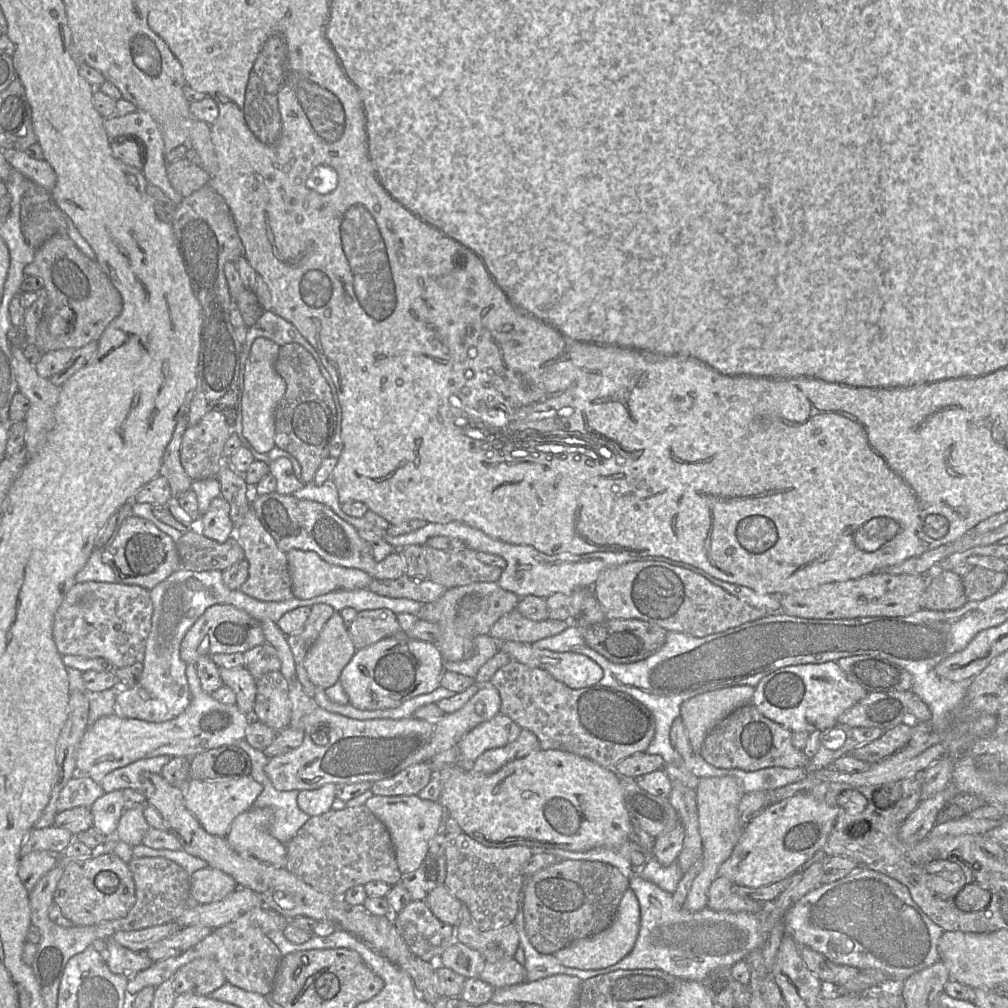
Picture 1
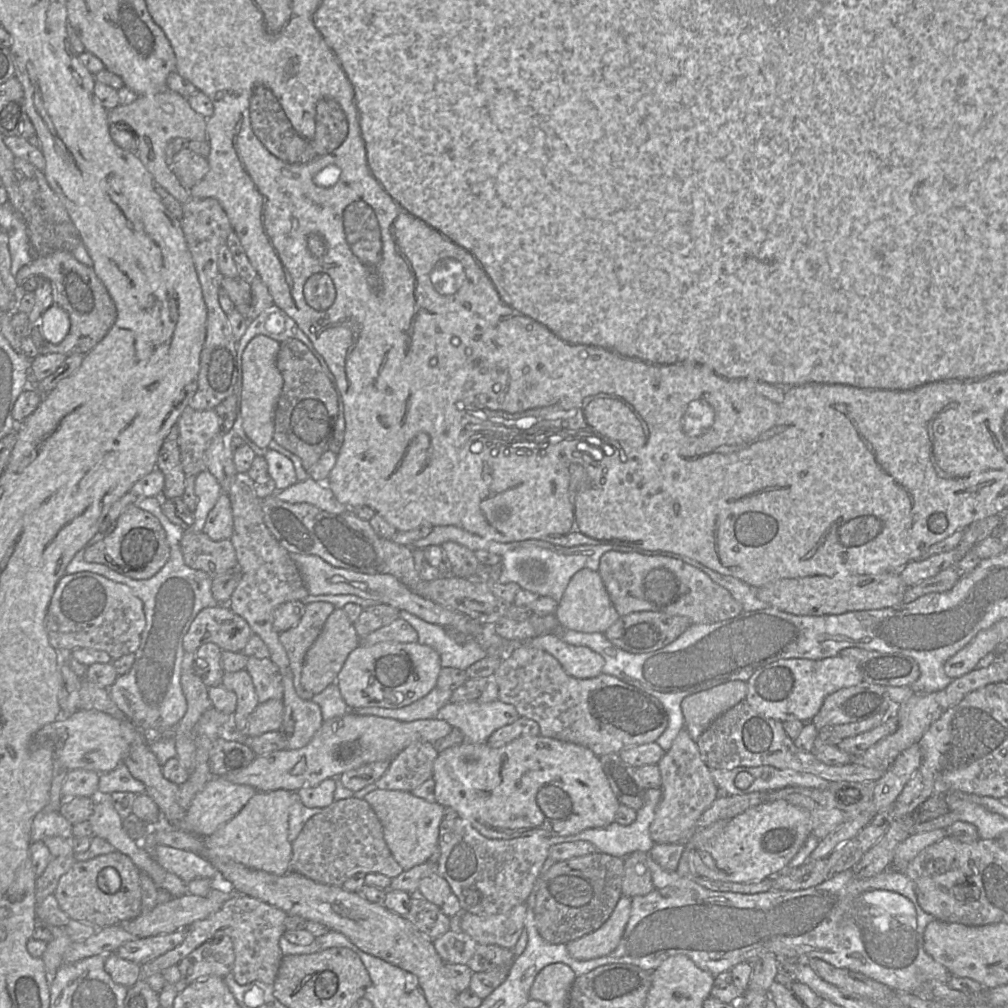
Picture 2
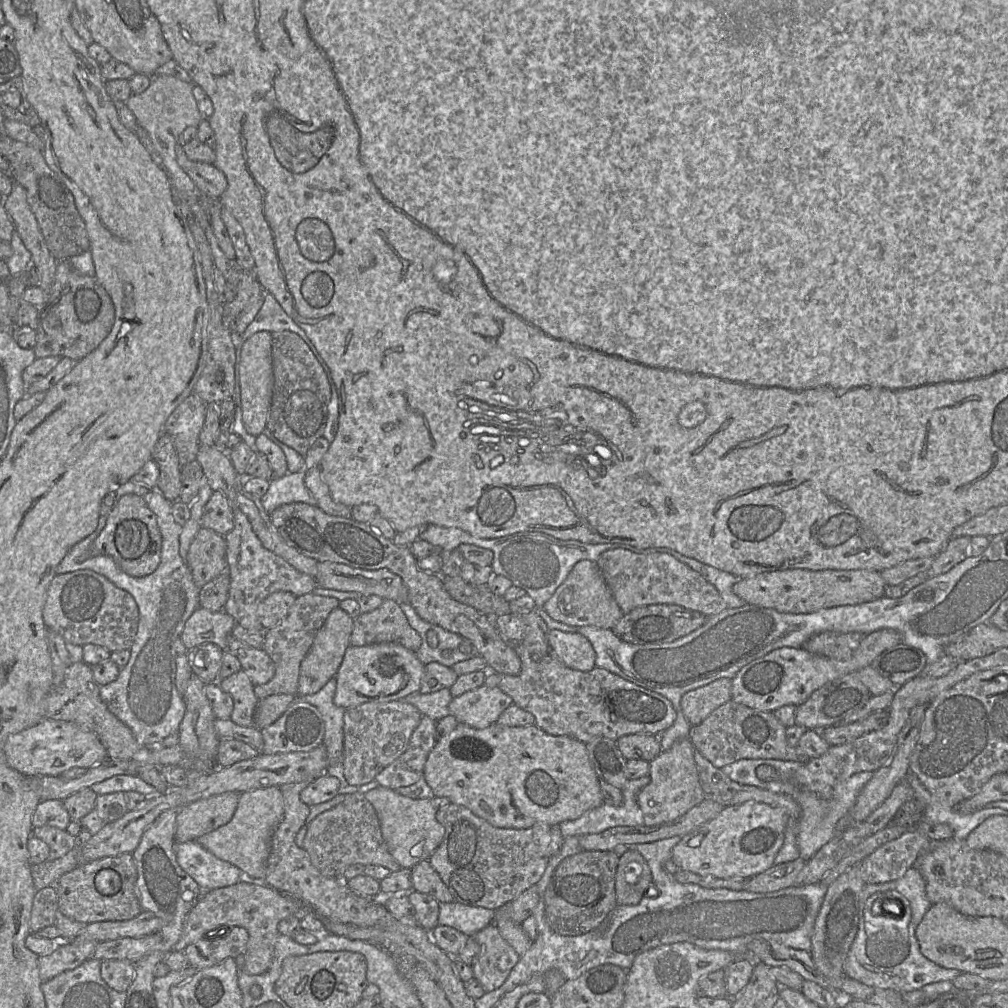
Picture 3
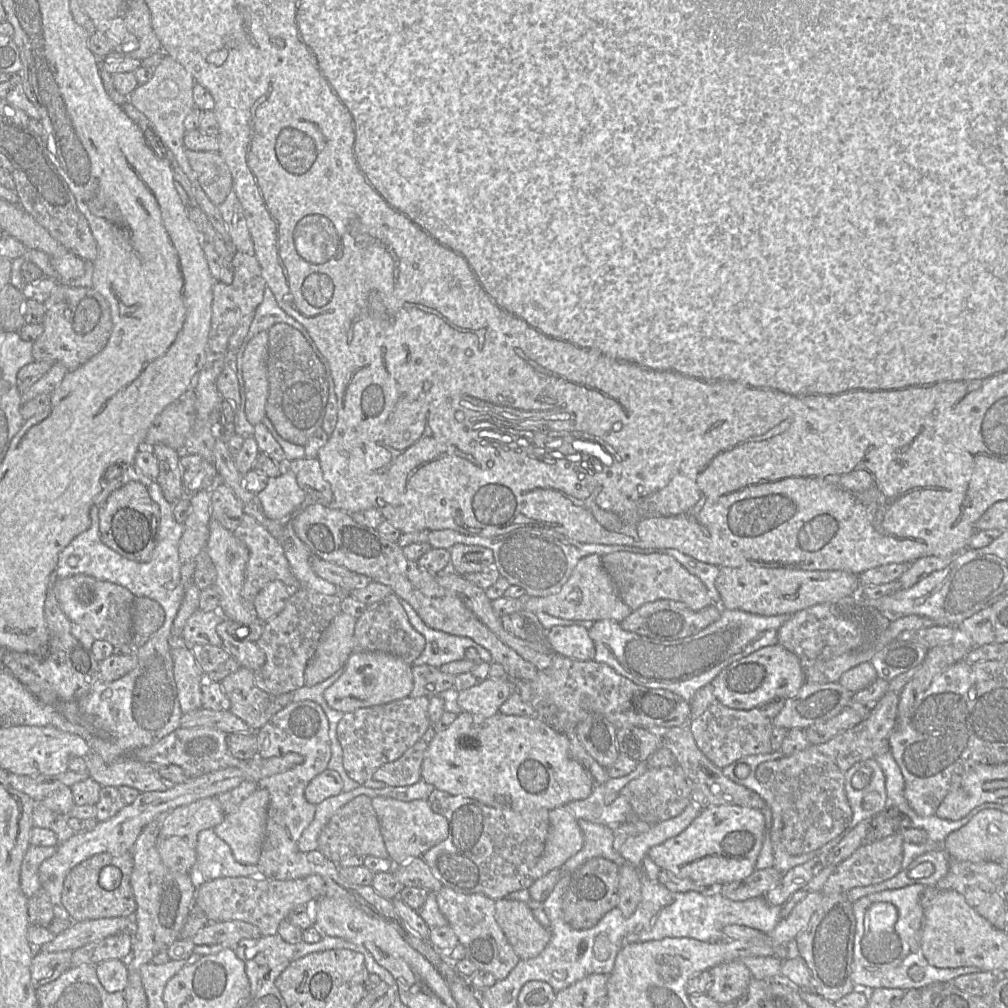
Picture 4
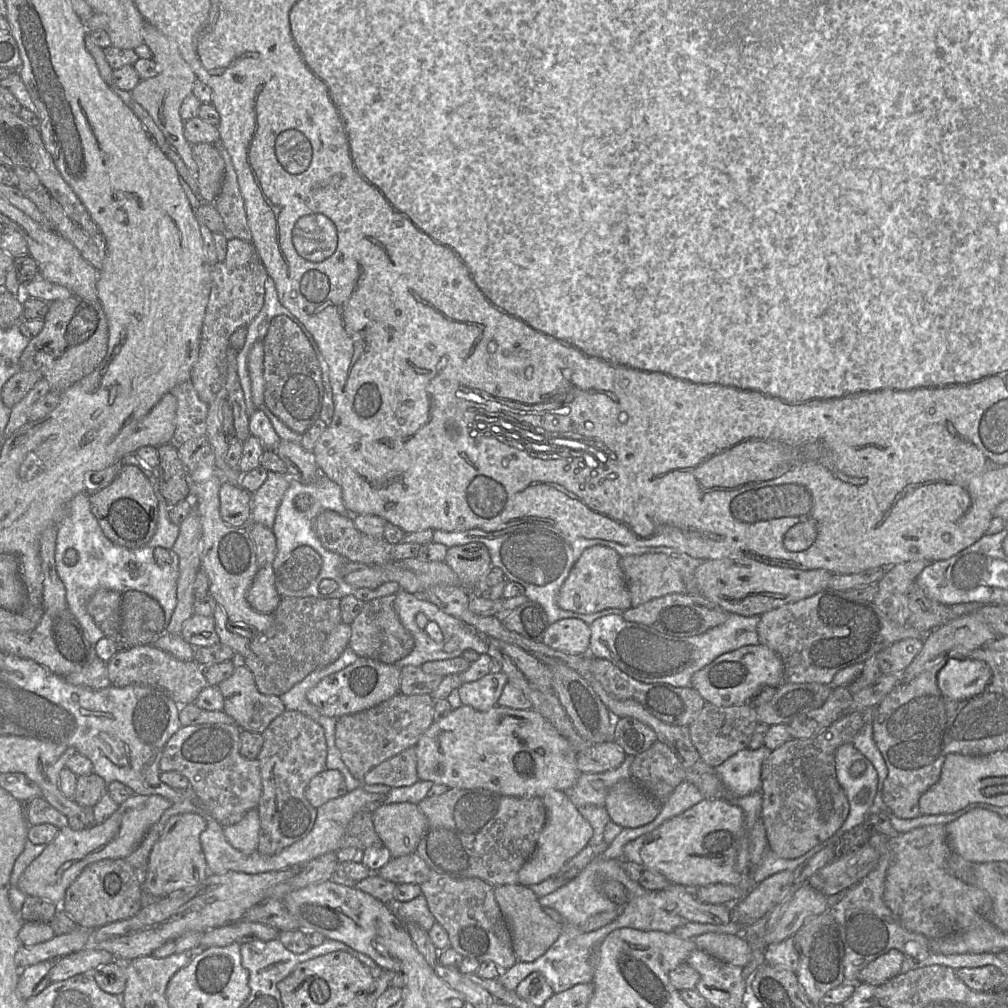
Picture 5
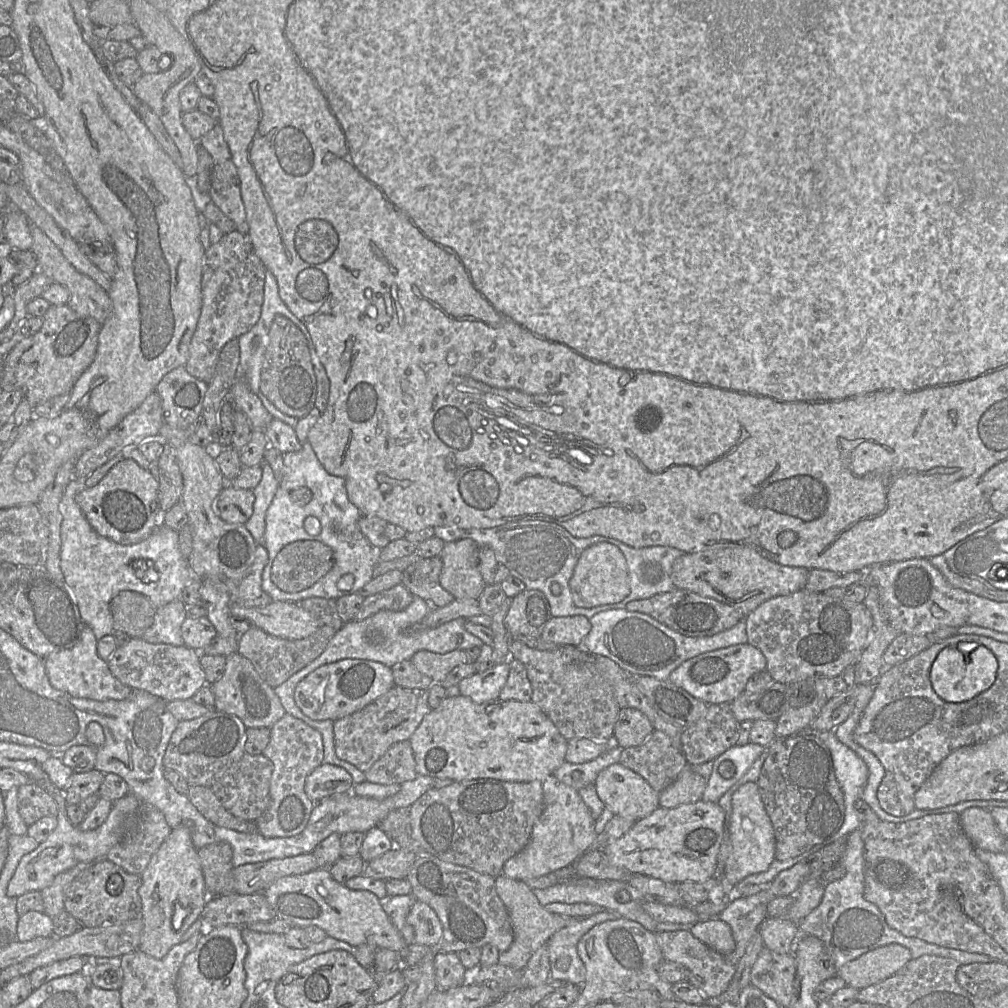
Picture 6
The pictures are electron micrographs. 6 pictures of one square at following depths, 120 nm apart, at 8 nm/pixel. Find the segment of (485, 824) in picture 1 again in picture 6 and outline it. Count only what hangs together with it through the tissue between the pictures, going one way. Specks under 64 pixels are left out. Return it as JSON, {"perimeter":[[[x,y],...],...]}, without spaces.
{"perimeter":[[[459,695],[446,697],[440,705],[431,709],[409,738],[416,773],[433,778],[449,778],[453,781],[493,778],[503,781],[544,781],[565,761],[567,739],[536,704],[518,700],[497,698],[481,704]]]}

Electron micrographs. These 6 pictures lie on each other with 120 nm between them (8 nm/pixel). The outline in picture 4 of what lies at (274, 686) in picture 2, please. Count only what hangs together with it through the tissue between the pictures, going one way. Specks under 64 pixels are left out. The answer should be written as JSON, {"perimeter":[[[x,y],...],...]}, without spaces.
{"perimeter":[[[224,619],[217,625],[216,631],[222,639],[222,646],[240,665],[251,671],[260,669],[265,663],[265,654],[255,642],[236,639],[228,632],[230,620]]]}

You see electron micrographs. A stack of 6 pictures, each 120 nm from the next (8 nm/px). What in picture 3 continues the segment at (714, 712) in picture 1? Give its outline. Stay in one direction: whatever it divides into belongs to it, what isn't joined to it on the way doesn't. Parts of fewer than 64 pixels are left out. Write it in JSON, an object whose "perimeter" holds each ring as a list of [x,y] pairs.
{"perimeter":[[[721,678],[687,692],[681,699],[682,712],[687,721],[698,725],[715,709],[732,698],[732,680]]]}

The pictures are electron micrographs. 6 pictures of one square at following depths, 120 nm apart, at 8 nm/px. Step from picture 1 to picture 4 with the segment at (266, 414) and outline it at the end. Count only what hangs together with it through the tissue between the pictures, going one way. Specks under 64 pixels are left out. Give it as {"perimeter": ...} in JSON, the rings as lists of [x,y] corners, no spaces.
{"perimeter":[[[268,331],[256,334],[247,344],[242,359],[242,377],[245,383],[245,416],[255,426],[266,416],[269,396],[267,375]]]}

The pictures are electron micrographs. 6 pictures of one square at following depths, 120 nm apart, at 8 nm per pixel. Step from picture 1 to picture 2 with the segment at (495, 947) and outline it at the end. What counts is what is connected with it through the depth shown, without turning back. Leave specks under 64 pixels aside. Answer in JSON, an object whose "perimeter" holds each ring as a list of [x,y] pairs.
{"perimeter":[[[526,903],[503,914],[480,916],[463,911],[461,929],[477,944],[497,945],[511,950],[524,929],[526,913]]]}

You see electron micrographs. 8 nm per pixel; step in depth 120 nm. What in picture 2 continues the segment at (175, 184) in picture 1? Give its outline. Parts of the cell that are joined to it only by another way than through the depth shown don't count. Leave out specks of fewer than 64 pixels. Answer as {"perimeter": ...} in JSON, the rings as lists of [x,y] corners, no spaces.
{"perimeter":[[[181,149],[172,158],[171,170],[188,190],[191,190],[194,185],[200,182],[209,172],[209,169],[207,158],[189,149]]]}

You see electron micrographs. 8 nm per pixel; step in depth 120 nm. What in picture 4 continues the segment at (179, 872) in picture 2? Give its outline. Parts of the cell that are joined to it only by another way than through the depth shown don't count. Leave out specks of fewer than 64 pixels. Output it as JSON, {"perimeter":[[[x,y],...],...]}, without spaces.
{"perimeter":[[[213,829],[201,831],[197,839],[197,860],[190,873],[196,881],[209,881],[219,878],[260,877],[258,866],[242,865],[236,861],[229,845],[220,839]]]}

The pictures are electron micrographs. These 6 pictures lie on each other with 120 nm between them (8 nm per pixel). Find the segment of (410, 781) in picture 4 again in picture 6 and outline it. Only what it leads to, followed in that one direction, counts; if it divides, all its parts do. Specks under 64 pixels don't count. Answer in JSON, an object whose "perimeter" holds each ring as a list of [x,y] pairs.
{"perimeter":[[[409,740],[394,743],[365,772],[366,781],[382,784],[402,784],[417,777],[413,750]]]}

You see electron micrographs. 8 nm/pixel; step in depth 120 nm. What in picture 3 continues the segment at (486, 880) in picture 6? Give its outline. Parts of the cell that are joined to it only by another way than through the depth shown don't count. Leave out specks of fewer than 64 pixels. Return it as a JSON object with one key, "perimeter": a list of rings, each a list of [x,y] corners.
{"perimeter":[[[494,923],[478,931],[471,939],[476,941],[481,948],[478,958],[471,965],[473,978],[479,982],[485,992],[496,990],[505,982],[520,956],[502,938]]]}

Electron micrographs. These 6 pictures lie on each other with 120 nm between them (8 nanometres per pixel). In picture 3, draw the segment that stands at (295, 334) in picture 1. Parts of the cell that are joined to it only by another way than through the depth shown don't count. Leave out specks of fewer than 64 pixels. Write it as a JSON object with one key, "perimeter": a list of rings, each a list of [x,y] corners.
{"perimeter":[[[265,293],[261,309],[242,334],[239,343],[245,343],[253,334],[259,331],[276,332],[283,330],[289,330],[298,334],[308,344],[315,358],[321,359],[325,369],[330,371],[320,354],[315,352],[315,349],[307,339],[304,330],[302,330],[294,320],[286,314],[271,293]]]}

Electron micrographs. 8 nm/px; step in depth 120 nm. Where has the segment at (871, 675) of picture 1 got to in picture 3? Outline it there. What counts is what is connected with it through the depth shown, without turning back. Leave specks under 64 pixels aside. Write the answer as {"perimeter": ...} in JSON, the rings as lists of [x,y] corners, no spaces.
{"perimeter":[[[902,642],[883,651],[870,664],[896,686],[920,676],[926,665],[927,658],[920,649]]]}

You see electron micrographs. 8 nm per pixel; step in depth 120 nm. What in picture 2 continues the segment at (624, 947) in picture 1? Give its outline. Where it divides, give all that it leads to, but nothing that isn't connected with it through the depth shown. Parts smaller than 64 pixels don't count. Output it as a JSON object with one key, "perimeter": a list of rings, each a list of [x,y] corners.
{"perimeter":[[[622,895],[608,920],[596,931],[566,944],[576,960],[590,960],[610,954],[618,946],[631,913],[631,898]]]}

